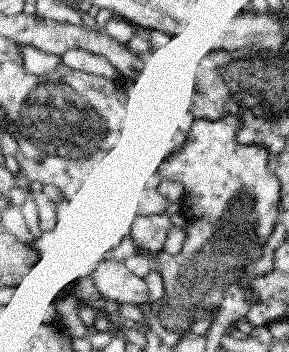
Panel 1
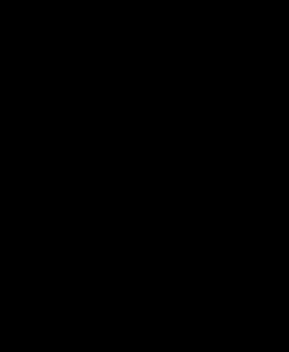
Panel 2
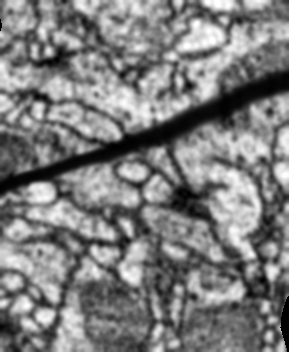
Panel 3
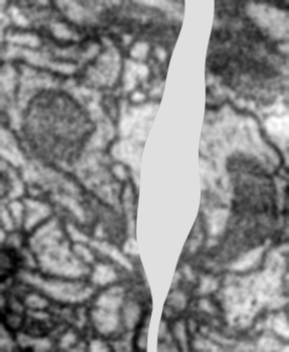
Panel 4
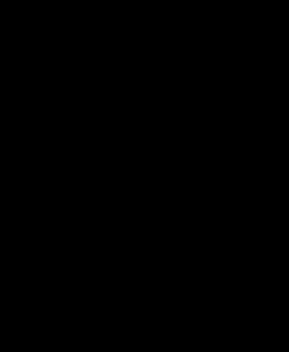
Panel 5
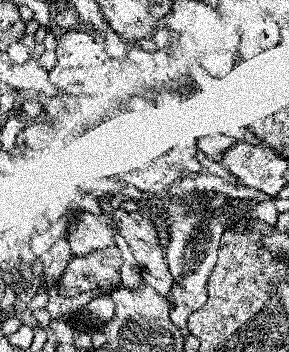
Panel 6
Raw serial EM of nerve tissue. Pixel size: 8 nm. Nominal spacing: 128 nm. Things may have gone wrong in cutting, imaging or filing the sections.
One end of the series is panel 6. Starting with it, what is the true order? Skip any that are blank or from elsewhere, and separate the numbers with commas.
6, 3, 1, 4

